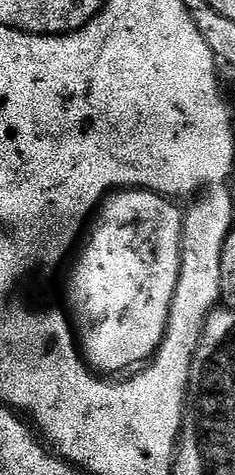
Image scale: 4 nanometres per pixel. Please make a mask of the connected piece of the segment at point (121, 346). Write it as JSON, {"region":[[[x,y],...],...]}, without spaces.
{"region":[[[122,190],[116,195],[116,200],[104,208],[104,216],[100,216],[100,224],[96,228],[96,236],[92,236],[92,244],[88,244],[88,252],[84,252],[84,260],[71,265],[70,275],[76,279],[76,284],[66,284],[67,307],[70,309],[71,319],[74,321],[74,331],[80,337],[84,348],[88,348],[88,356],[92,356],[92,364],[96,368],[106,370],[126,370],[134,366],[135,360],[140,356],[148,356],[152,352],[152,344],[160,340],[160,328],[164,328],[164,312],[169,312],[168,296],[172,293],[172,284],[180,280],[176,275],[176,256],[180,252],[180,242],[184,234],[184,218],[181,209],[176,209],[171,199],[160,196],[157,192],[145,192],[143,190]]]}

